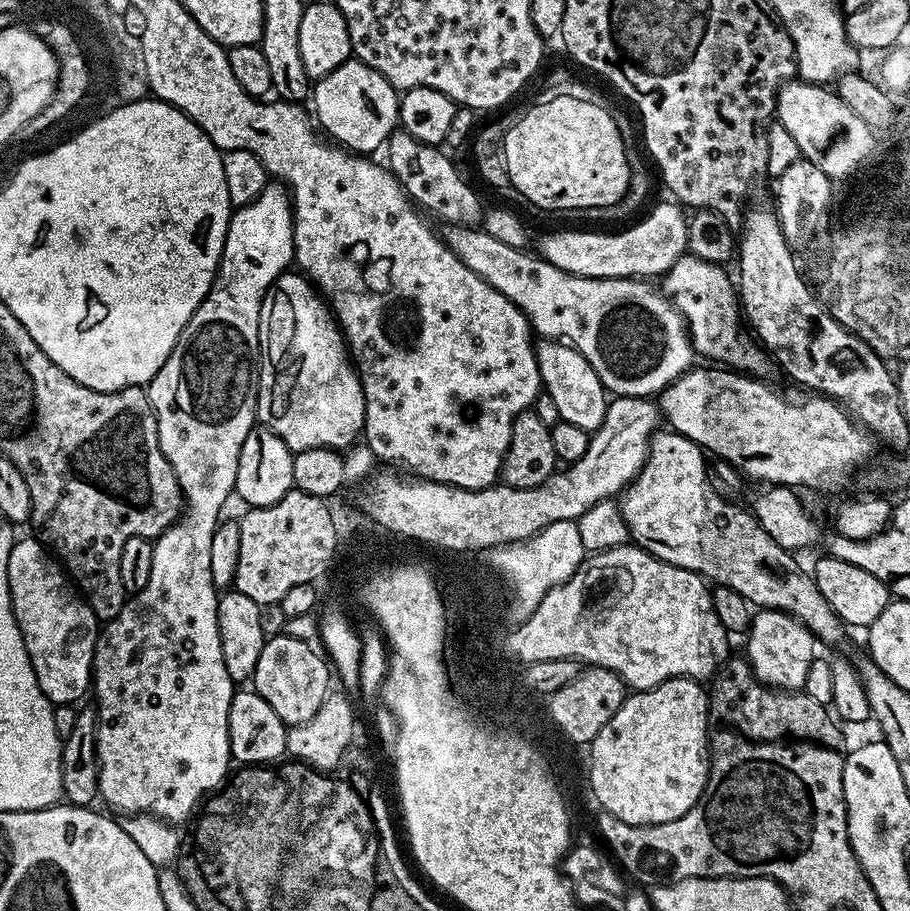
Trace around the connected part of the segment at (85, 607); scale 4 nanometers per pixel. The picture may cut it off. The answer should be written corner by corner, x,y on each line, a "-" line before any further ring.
17,539
10,550
6,574
12,613
20,628
26,654
34,666
38,686
53,705
72,704
83,698
84,691
87,688
89,691
94,680
92,660
96,656
98,621
92,607
74,587
53,553
39,539
31,539

